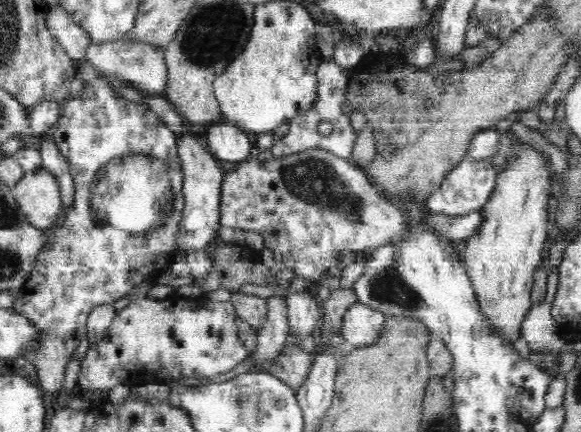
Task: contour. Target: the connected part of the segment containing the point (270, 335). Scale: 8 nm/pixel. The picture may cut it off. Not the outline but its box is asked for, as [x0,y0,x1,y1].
[248,296,289,363]

